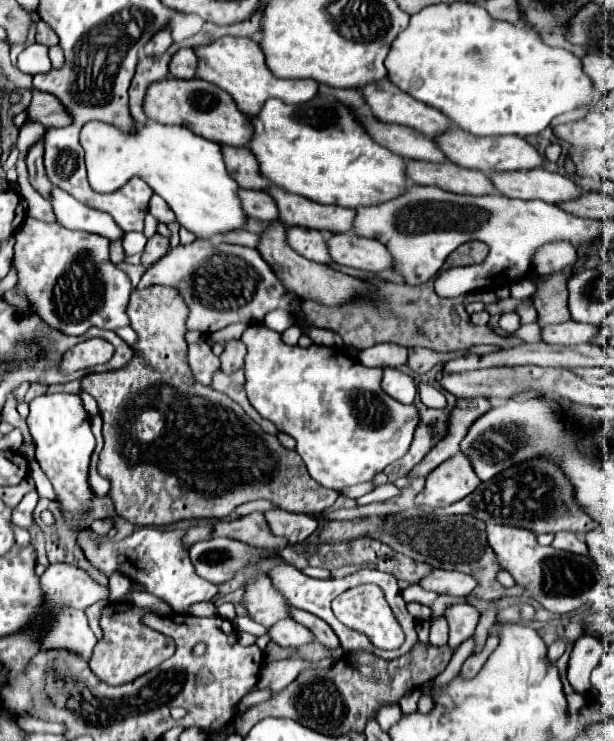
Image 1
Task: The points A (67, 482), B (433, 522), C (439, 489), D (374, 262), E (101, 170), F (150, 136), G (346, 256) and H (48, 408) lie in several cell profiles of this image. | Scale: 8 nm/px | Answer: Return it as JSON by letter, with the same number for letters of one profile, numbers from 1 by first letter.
{"A":1,"B":2,"C":3,"D":4,"E":5,"F":5,"G":4,"H":1}

